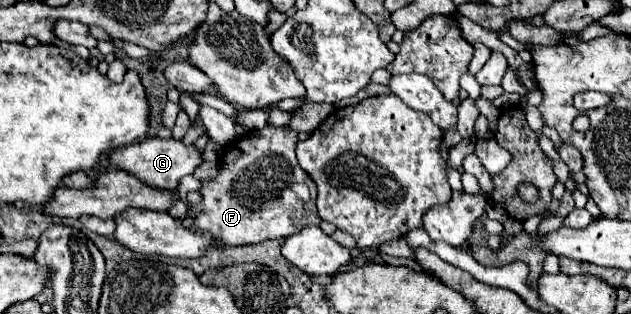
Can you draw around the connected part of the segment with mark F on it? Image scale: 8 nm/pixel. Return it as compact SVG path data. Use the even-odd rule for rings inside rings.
M266 125L264 129L250 131L246 137L234 141L228 149L224 149L218 165L218 177L212 181L202 181L202 203L188 203L188 217L182 221L190 229L210 231L216 243L224 245L250 245L264 239L286 239L292 233L302 231L306 225L320 225L316 209L316 185L310 175L300 167L292 165L296 161L296 143L298 131L290 127L274 127Z

